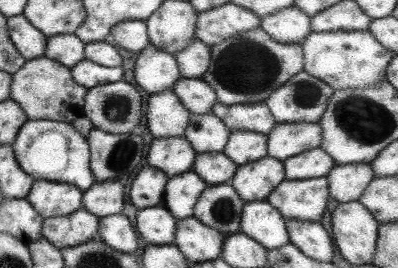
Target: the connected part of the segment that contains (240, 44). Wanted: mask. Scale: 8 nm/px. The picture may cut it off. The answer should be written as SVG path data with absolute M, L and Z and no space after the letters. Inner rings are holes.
M258 27L230 35L211 46L208 68L200 78L212 88L216 102L224 105L252 104L264 102L272 91L300 71L303 71L301 46L276 42Z

